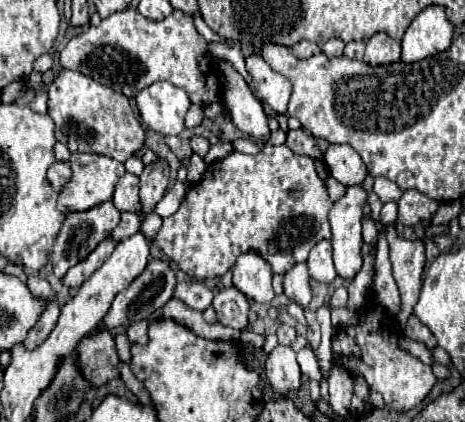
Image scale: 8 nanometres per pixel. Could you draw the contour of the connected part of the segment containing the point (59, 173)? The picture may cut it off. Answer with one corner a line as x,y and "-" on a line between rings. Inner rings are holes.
56,162
52,164
52,168
48,168
48,180
56,190
62,190
66,182
70,182
70,178
72,178
72,168
68,162

